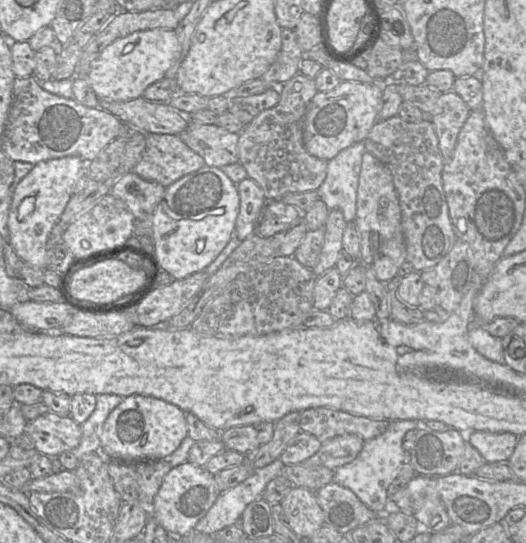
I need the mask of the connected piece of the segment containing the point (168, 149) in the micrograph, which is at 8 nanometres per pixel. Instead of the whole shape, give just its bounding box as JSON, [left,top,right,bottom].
[132,134,204,188]

